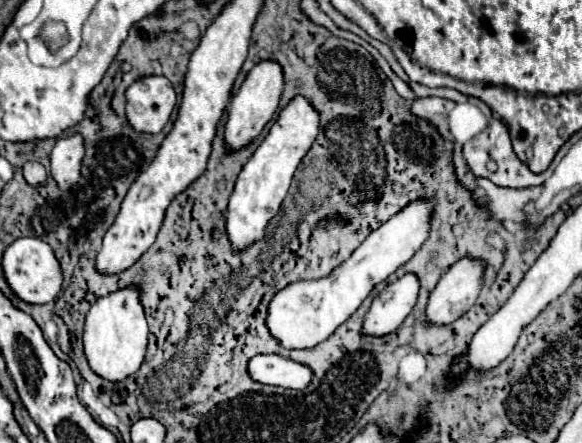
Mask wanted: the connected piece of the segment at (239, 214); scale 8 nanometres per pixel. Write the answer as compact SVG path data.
M302 96L290 100L290 104L280 112L280 118L270 128L264 142L256 148L254 156L242 168L234 194L230 196L230 204L226 210L226 234L230 240L230 248L234 252L242 252L250 248L254 242L262 240L266 234L268 222L278 214L284 196L288 194L292 176L300 166L302 158L314 144L318 134L318 114L310 108L310 102Z

